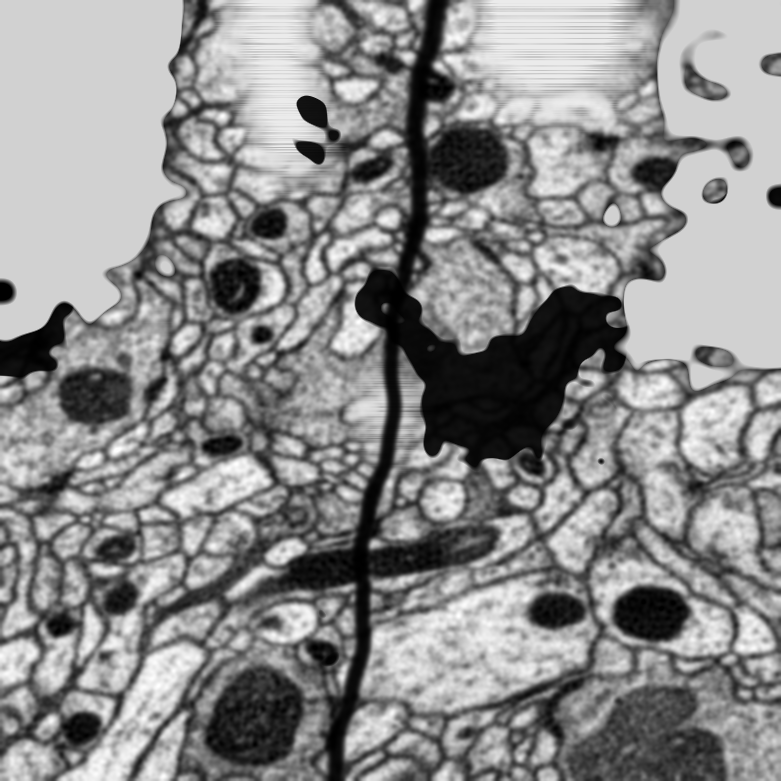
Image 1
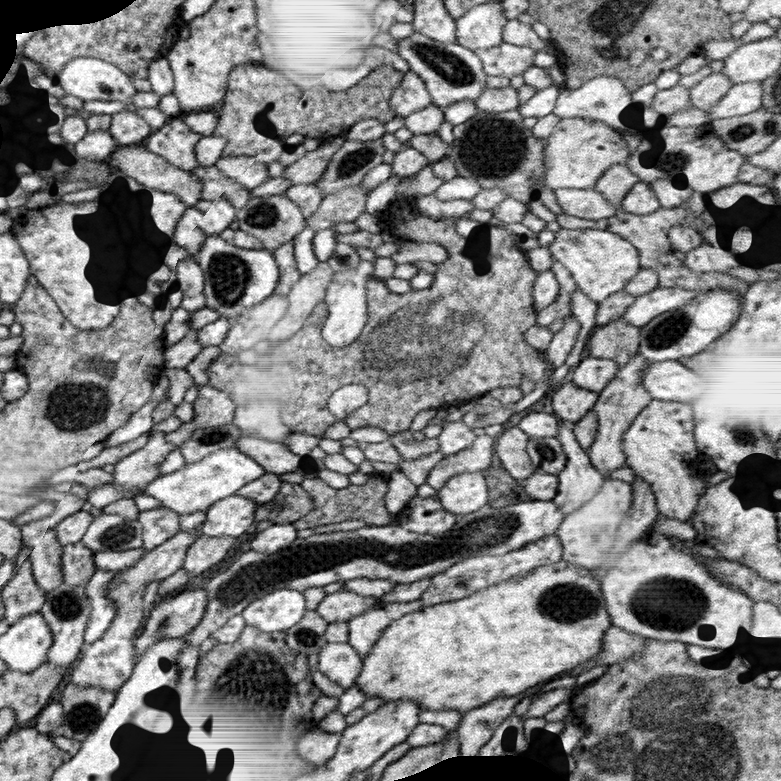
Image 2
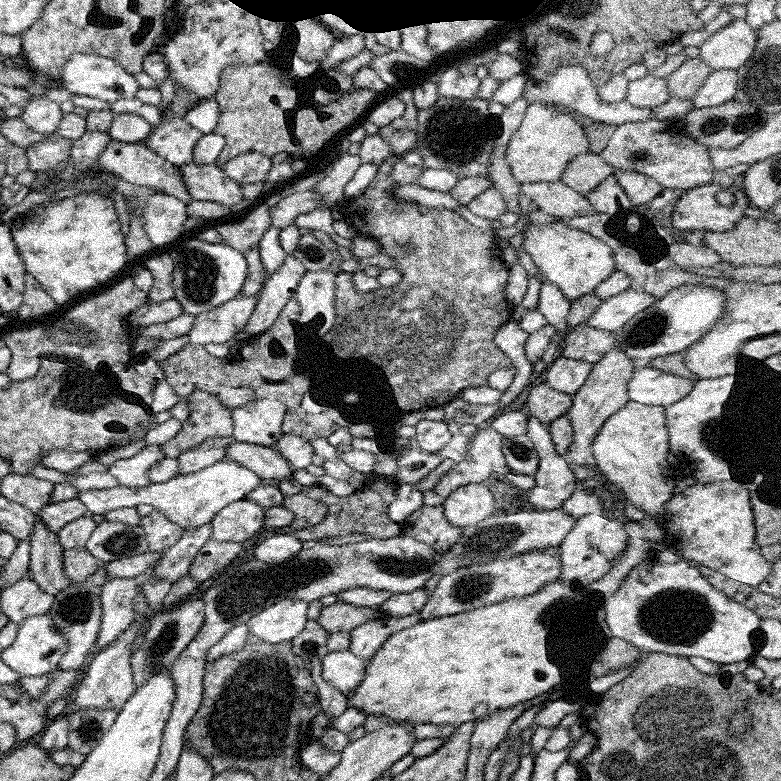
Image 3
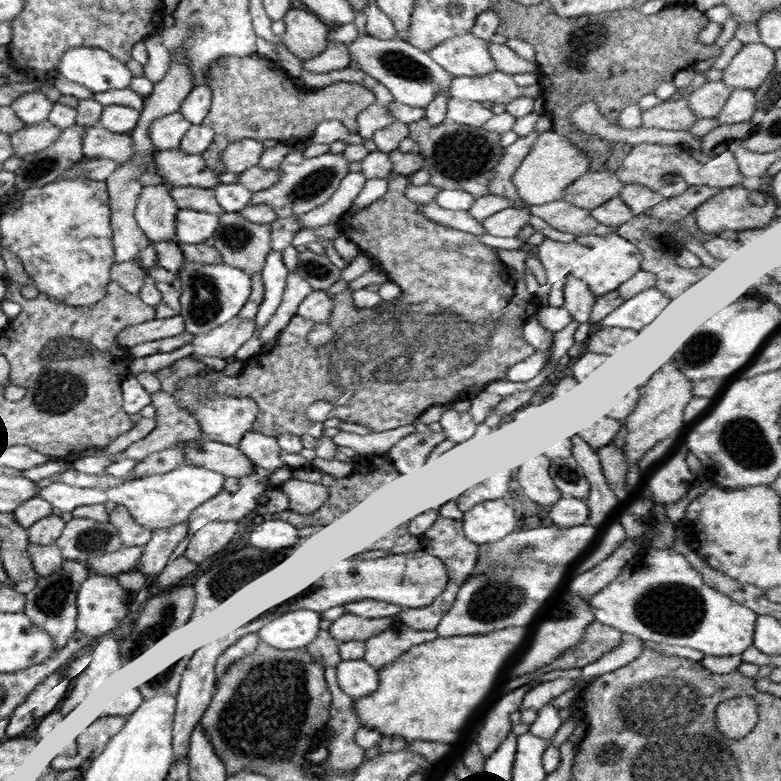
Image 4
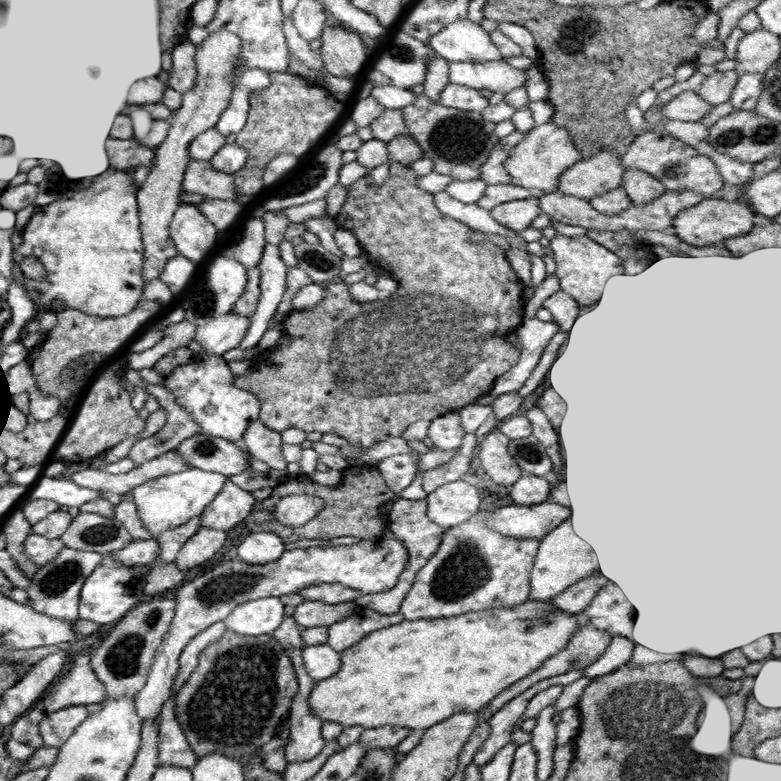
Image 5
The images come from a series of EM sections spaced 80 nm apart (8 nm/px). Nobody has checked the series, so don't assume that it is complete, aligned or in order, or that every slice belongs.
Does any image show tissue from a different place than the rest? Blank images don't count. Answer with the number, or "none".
none

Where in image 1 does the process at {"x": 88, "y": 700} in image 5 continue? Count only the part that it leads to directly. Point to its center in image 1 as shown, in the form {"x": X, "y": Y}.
{"x": 122, "y": 601}

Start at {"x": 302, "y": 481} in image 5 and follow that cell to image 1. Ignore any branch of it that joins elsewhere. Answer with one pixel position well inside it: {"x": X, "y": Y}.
{"x": 335, "y": 517}

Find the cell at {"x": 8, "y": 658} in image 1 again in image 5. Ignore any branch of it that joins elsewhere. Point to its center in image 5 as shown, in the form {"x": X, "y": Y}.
{"x": 20, "y": 628}

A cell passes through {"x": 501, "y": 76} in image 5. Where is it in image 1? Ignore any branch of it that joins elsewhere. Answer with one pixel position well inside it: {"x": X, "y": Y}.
{"x": 470, "y": 65}

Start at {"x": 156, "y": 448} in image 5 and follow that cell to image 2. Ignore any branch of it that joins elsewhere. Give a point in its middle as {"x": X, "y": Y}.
{"x": 213, "y": 408}

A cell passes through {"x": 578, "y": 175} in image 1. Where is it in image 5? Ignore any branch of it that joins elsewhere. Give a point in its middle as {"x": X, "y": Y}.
{"x": 535, "y": 164}

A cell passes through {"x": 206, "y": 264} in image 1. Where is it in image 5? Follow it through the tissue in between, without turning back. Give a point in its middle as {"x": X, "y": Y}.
{"x": 209, "y": 288}

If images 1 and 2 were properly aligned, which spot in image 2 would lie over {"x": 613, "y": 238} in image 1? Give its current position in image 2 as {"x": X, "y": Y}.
{"x": 632, "y": 228}

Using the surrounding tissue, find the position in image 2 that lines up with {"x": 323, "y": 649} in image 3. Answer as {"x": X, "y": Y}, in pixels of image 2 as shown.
{"x": 318, "y": 638}

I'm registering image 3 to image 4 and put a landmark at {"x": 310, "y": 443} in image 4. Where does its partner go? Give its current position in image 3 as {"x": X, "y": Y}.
{"x": 316, "y": 460}

